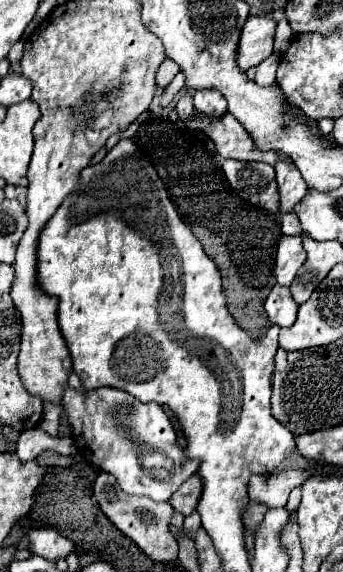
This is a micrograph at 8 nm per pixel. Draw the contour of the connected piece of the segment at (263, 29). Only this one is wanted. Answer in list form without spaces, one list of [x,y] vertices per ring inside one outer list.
[[[249,17],[239,37],[235,63],[241,71],[259,65],[273,53],[273,35],[277,21],[269,17]]]

